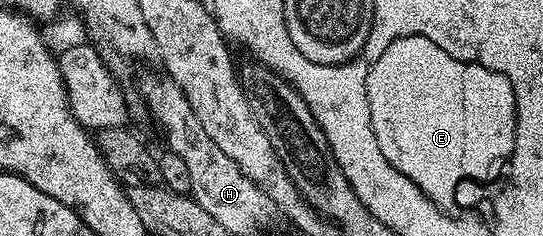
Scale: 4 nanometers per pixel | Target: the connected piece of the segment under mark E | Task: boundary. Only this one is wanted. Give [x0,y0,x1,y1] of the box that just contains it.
[365,31,518,214]

